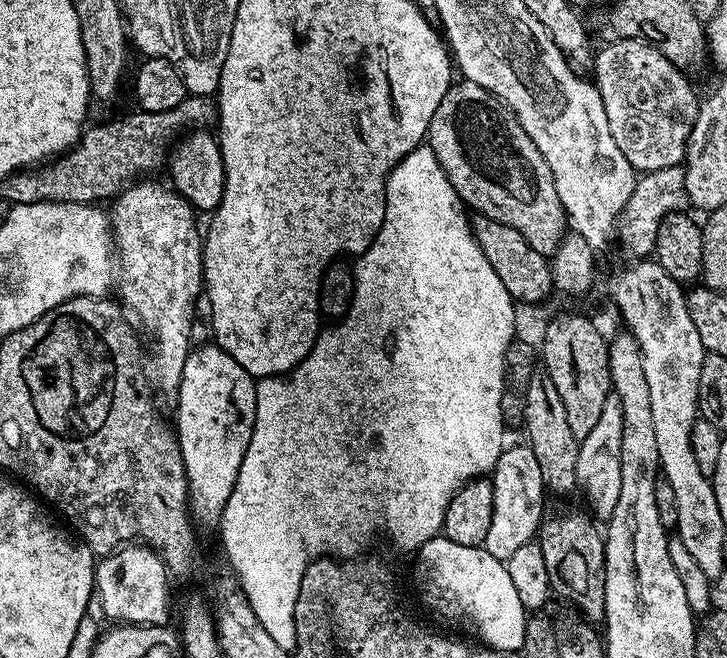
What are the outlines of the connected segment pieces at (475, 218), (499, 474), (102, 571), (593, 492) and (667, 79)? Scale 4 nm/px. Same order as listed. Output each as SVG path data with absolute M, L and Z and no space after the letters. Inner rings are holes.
M479 214L473 215L470 223L478 246L482 246L486 262L490 262L494 274L498 274L502 286L506 286L506 290L517 305L536 304L548 295L553 295L552 265L549 257L538 254L538 250L534 250L534 246L530 246L530 242L526 242L526 238L518 234L518 230L514 230L514 226L494 222Z
M508 446L501 452L495 468L490 473L490 479L494 490L494 518L490 521L490 530L486 533L486 542L482 547L494 554L494 558L507 562L510 554L516 553L521 546L533 543L545 519L546 489L542 469L538 467L538 458L534 458L532 448Z
M139 542L121 546L111 556L103 557L96 564L94 581L95 595L102 598L102 610L112 622L122 624L167 625L168 607L172 600L168 597L170 573L159 551Z
M614 394L606 398L606 406L602 406L602 414L590 434L580 441L578 450L578 466L576 482L579 491L584 491L588 499L587 511L597 521L607 522L618 506L618 497L622 491L622 406Z
M613 40L605 45L594 56L594 83L600 92L602 106L606 106L606 122L610 122L610 135L618 150L622 150L626 162L630 162L630 166L640 174L683 165L688 154L688 139L701 105L698 96L696 100L696 92L692 89L691 82L688 81L691 79L685 73L679 72L647 40Z

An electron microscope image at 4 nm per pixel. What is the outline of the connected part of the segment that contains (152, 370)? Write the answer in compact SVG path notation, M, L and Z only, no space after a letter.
M144 178L139 182L133 182L115 197L110 204L110 227L112 229L112 238L114 241L114 252L118 257L118 288L120 284L120 296L123 307L129 313L132 312L140 319L139 327L149 332L156 339L156 345L152 348L152 357L148 360L148 380L161 392L169 398L175 397L180 390L180 379L182 378L182 370L188 364L188 353L190 351L189 340L191 338L191 326L193 321L197 319L196 314L196 299L201 299L202 289L204 287L204 249L202 247L202 232L201 229L196 229L197 213L188 205L188 201L180 195L179 192L173 190L167 183L159 184L158 181L152 180L156 178Z

